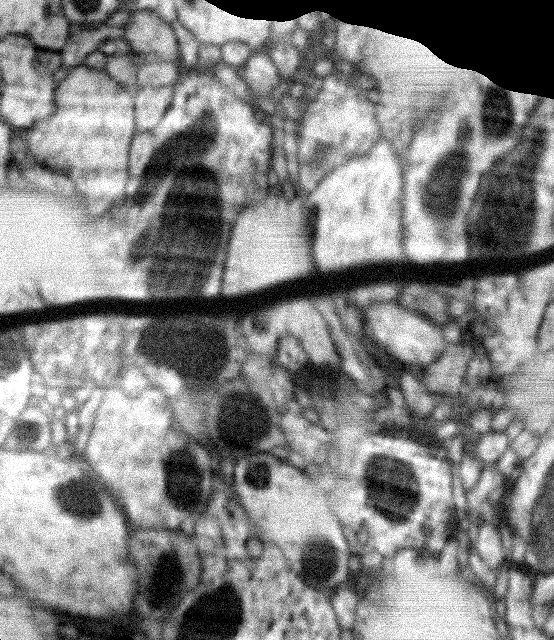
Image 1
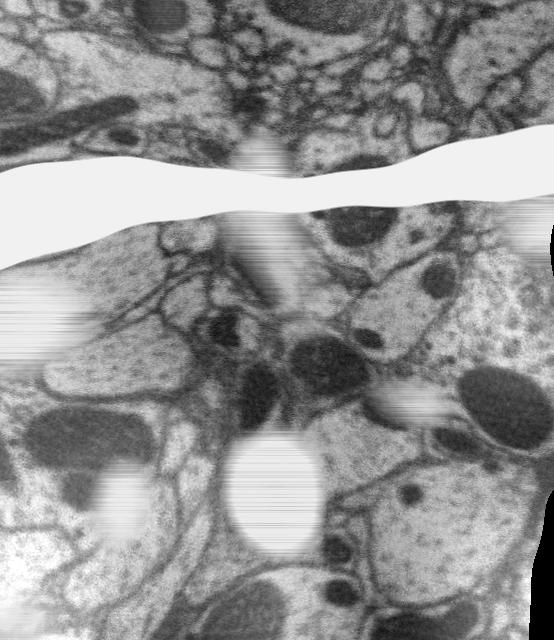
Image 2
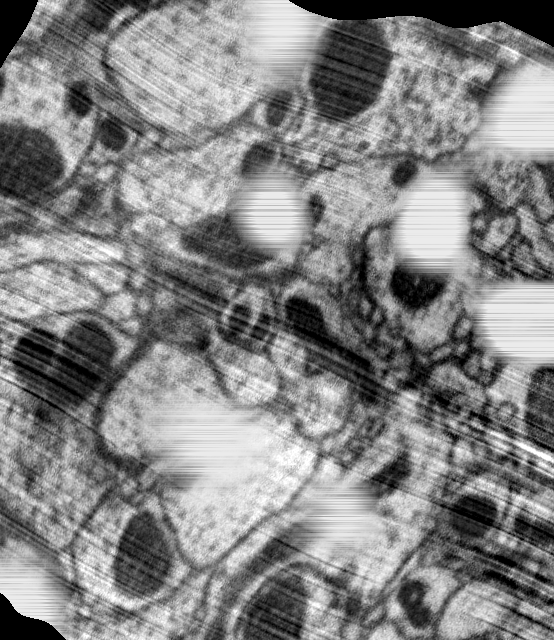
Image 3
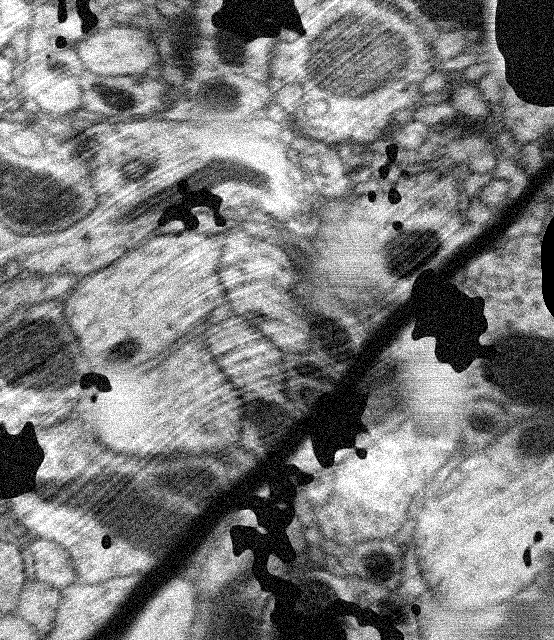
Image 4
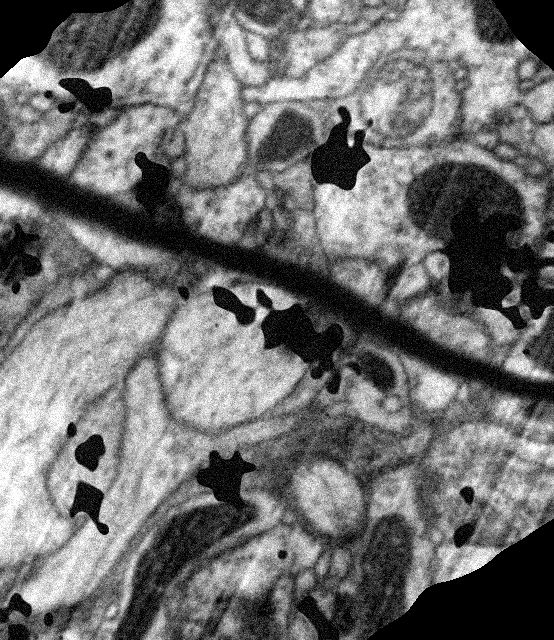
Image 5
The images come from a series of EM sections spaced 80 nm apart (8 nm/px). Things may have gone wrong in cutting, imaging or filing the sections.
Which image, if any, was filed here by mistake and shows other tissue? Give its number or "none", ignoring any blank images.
5

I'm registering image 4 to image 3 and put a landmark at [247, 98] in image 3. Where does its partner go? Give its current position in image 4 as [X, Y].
[484, 460]

